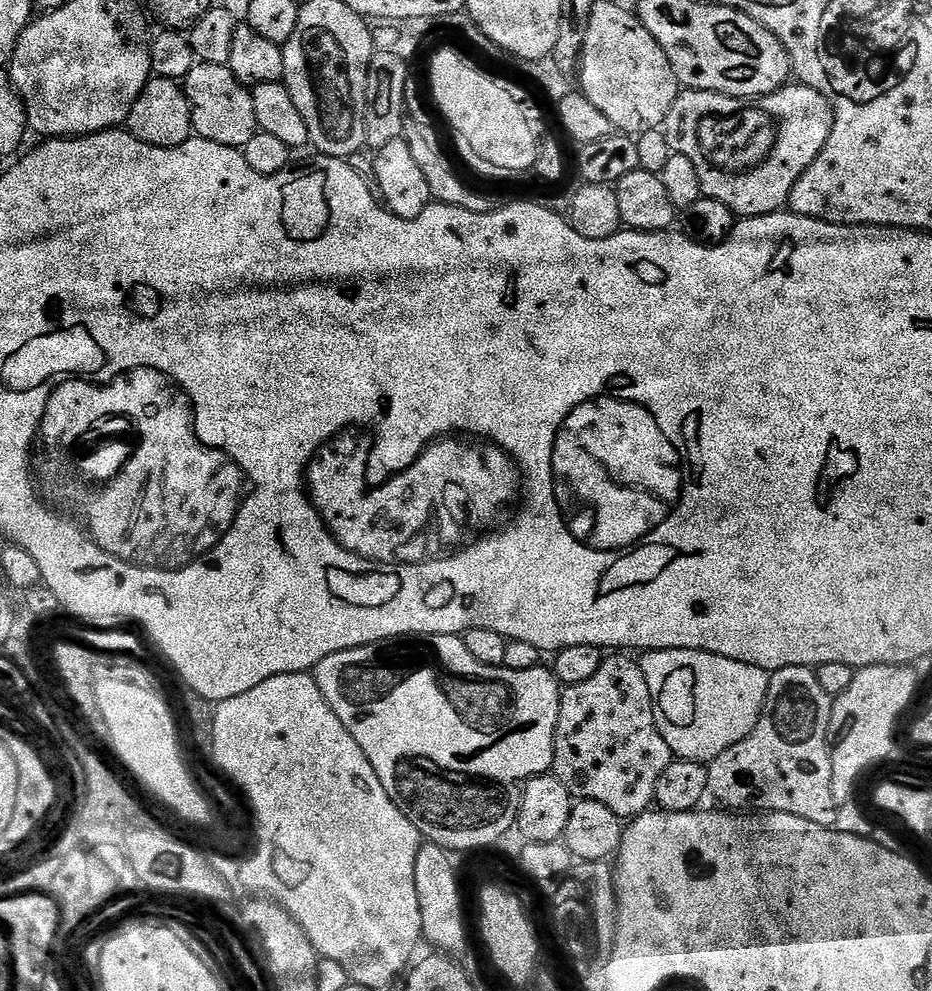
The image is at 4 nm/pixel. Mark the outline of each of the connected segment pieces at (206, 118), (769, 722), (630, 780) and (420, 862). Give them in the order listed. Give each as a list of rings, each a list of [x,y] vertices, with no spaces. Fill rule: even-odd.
[[[198,62],[182,81],[182,87],[192,107],[192,127],[195,135],[203,140],[241,150],[246,146],[246,142],[250,142],[250,138],[254,138],[258,129],[251,91],[240,84],[238,78],[234,78],[227,66]]]
[[[790,666],[789,668],[775,669],[775,671],[771,673],[768,681],[766,702],[764,703],[762,714],[754,726],[754,730],[750,730],[750,734],[746,734],[746,738],[742,738],[742,742],[738,742],[734,746],[730,746],[722,754],[718,754],[718,758],[714,758],[707,765],[708,791],[711,799],[716,799],[717,802],[720,803],[717,805],[723,806],[725,809],[731,810],[736,814],[781,812],[782,814],[794,814],[798,818],[806,818],[806,822],[814,822],[823,828],[833,827],[836,823],[838,805],[832,796],[832,753],[830,751],[830,741],[828,739],[828,723],[830,722],[830,714],[832,713],[832,702],[833,697],[819,685],[819,680],[812,668]]]
[[[612,654],[609,658],[601,659],[598,674],[594,674],[594,678],[586,678],[586,682],[578,682],[577,684],[567,685],[560,694],[560,709],[558,710],[558,726],[556,727],[556,741],[554,742],[554,758],[552,759],[551,771],[562,782],[562,786],[566,786],[566,790],[576,800],[593,800],[594,802],[602,802],[610,810],[614,810],[614,814],[621,818],[635,818],[641,816],[643,812],[649,811],[653,807],[656,799],[656,787],[658,786],[658,778],[662,778],[662,770],[666,770],[666,766],[670,766],[674,759],[670,746],[666,746],[666,738],[662,738],[662,734],[656,725],[654,718],[654,706],[650,698],[650,686],[646,686],[646,678],[642,674],[639,663],[635,659],[631,660],[628,654]]]
[[[432,841],[421,843],[418,856],[415,858],[414,880],[415,889],[418,895],[419,914],[422,915],[422,932],[421,937],[425,943],[432,944],[435,951],[447,956],[459,956],[467,944],[466,924],[464,922],[464,908],[462,906],[462,898],[460,896],[460,888],[458,886],[457,869],[453,868],[448,859],[448,850],[438,846]]]

